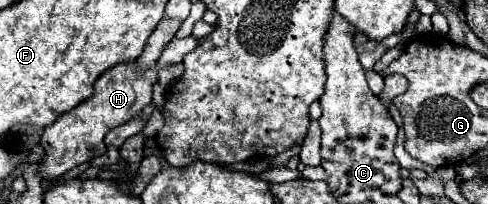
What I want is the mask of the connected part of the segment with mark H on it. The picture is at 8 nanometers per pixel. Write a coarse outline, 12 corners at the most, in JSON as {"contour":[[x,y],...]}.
{"contour":[[174,38],[154,68],[126,62],[44,130],[42,178],[102,156],[104,136],[152,100],[160,68],[200,40]]}

